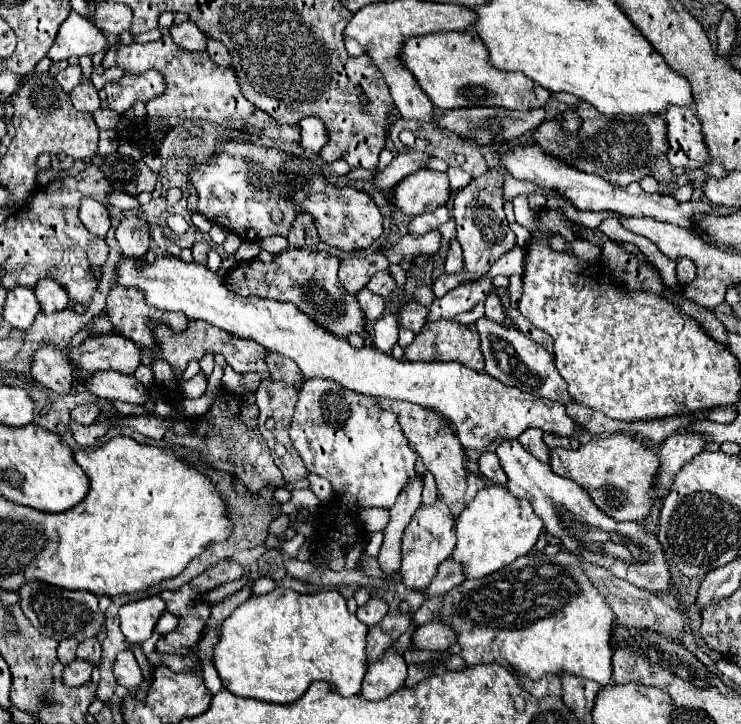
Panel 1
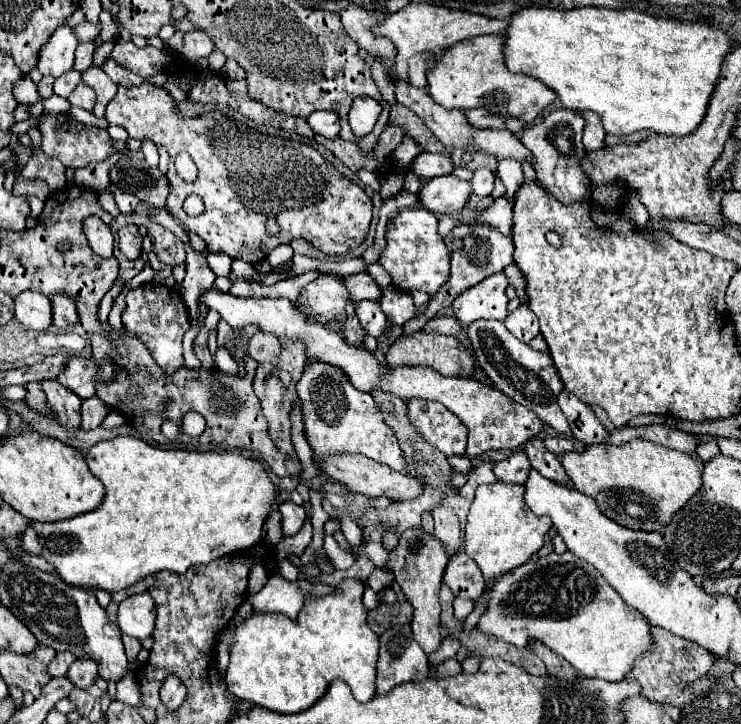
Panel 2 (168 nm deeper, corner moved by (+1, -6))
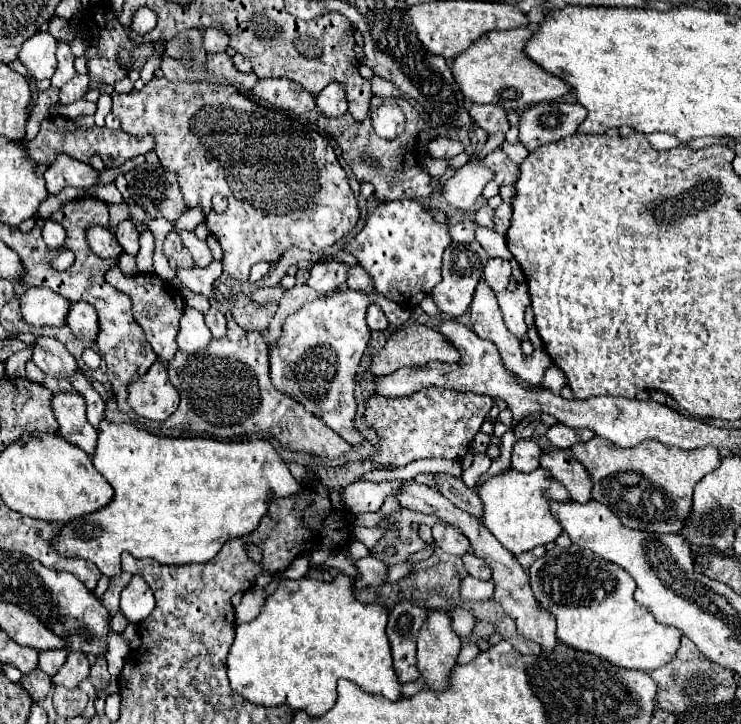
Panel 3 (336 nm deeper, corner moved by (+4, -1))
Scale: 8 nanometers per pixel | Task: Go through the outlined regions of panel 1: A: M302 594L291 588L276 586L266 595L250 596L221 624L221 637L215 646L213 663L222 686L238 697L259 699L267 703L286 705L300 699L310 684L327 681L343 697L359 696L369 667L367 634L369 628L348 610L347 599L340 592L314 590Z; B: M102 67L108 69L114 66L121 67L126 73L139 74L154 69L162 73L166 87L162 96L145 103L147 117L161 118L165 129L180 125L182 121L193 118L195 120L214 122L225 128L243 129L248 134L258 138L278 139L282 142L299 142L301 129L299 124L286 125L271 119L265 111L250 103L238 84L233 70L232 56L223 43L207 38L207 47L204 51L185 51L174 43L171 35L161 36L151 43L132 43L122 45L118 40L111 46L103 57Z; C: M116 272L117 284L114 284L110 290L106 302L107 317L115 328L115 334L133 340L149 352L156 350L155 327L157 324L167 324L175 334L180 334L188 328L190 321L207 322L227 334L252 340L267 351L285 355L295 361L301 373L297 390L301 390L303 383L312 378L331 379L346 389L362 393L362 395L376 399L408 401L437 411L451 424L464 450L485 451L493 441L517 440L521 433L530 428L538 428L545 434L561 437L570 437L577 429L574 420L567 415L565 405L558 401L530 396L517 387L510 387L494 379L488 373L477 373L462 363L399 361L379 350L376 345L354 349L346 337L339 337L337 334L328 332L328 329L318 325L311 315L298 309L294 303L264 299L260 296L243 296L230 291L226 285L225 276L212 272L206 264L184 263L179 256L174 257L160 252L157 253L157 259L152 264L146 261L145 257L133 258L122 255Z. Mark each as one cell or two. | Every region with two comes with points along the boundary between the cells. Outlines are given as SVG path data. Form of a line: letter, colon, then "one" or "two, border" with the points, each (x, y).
A: one
B: two, border (206, 50), (208, 56), (216, 64), (232, 69)
C: two, border (117, 284), (137, 288), (150, 304), (164, 310), (180, 311), (189, 321)

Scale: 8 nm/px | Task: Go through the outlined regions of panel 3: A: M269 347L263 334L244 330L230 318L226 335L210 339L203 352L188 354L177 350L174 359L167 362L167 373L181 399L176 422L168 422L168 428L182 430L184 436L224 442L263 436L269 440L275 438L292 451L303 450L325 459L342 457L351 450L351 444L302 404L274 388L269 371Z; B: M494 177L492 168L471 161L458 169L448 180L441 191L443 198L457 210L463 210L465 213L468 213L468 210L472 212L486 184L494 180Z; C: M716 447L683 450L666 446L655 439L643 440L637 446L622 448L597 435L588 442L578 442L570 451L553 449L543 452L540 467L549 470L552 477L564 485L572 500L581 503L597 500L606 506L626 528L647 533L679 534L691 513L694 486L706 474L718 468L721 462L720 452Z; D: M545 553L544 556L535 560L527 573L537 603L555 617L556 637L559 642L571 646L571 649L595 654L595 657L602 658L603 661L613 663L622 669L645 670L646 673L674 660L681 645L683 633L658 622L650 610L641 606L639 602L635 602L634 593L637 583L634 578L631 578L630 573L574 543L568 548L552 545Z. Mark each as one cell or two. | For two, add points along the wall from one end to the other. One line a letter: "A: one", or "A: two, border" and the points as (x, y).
A: one
B: one
C: two, border (569, 452), (588, 472), (592, 483), (593, 499)
D: one

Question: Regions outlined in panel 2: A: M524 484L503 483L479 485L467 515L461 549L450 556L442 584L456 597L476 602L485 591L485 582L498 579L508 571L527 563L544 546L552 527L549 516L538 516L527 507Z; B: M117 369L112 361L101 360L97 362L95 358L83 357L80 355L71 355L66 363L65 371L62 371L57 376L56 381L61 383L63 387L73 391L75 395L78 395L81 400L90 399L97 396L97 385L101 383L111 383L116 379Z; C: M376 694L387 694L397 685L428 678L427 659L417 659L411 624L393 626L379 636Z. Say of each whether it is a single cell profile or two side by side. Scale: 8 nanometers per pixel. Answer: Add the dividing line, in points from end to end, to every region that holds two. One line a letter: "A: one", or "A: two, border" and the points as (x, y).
A: two, border (459, 550), (463, 551), (476, 564), (485, 581)
B: one
C: one

